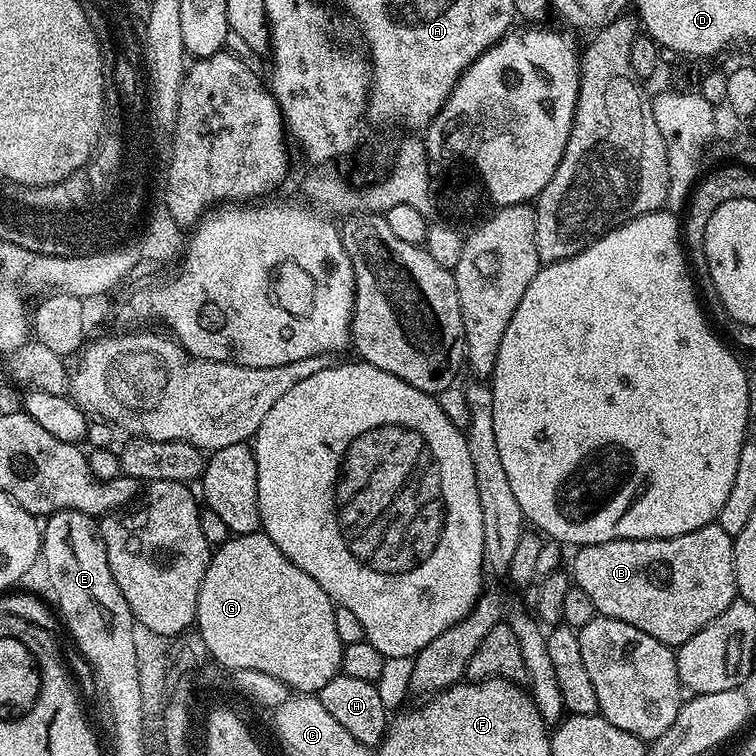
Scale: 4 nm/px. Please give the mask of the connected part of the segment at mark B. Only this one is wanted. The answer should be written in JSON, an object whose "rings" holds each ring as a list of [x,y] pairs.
{"rings":[[[714,523],[669,540],[611,540],[585,544],[575,549],[570,576],[575,587],[586,590],[599,615],[626,622],[663,644],[679,646],[694,638],[702,626],[714,622],[726,606],[737,600],[733,543],[733,536],[726,534],[719,523]]]}

